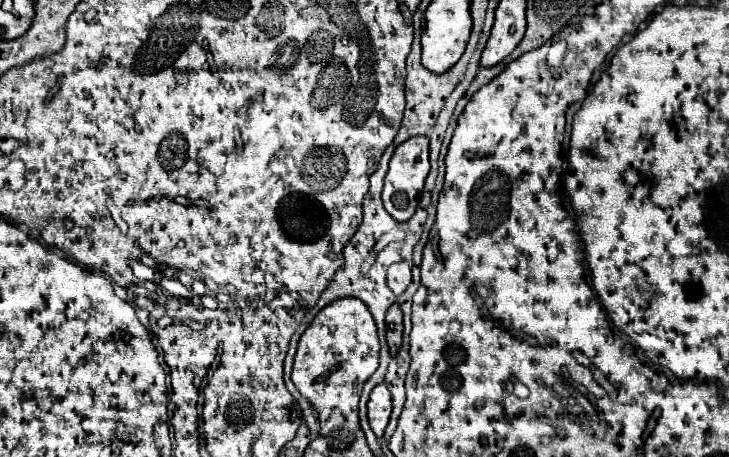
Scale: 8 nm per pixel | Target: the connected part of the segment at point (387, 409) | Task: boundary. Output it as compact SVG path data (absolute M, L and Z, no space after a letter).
M378 384L368 400L368 422L378 438L382 438L392 412L392 396L384 384Z

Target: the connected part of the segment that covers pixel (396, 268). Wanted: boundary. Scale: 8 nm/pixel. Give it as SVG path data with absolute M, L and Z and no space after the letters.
M396 262L388 268L388 286L394 294L402 294L412 282L412 272L408 262Z

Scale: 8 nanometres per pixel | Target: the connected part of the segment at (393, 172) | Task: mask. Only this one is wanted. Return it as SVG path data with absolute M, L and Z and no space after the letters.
M426 136L410 138L396 148L390 160L390 168L384 178L384 190L382 190L384 208L396 222L406 222L414 216L428 172L430 172L430 160L428 160L428 138Z

